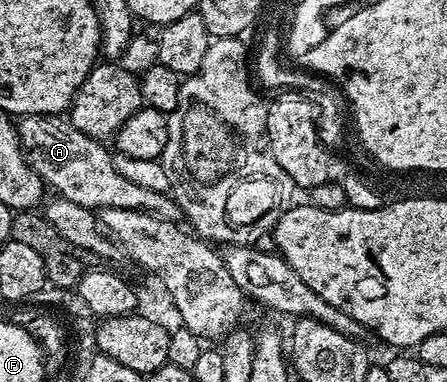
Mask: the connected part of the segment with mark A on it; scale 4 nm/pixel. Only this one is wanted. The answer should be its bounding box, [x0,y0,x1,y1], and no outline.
[17,114,180,220]

